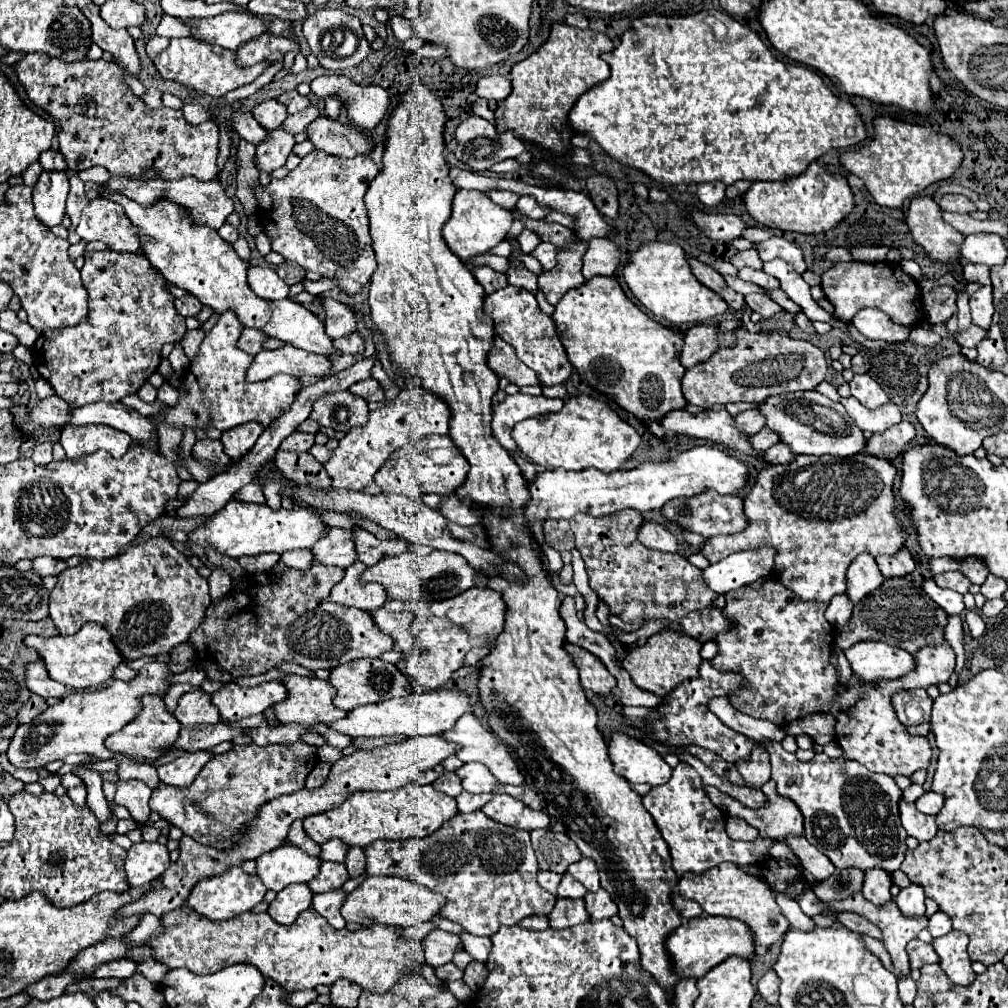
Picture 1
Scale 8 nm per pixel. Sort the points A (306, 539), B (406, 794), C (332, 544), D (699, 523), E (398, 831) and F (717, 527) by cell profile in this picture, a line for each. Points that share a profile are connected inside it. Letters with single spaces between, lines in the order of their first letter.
A
B E
C
D F

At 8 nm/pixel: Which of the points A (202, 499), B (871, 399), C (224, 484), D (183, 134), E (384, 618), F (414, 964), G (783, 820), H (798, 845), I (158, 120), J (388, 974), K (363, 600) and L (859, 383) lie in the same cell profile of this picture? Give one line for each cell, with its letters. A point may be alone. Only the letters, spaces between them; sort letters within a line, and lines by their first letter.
A C
B L
D I
E
F J
G
H
K

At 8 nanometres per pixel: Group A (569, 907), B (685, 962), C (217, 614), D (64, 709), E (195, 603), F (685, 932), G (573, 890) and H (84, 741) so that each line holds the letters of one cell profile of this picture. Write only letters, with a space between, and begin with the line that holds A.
A
B F
C
D H
E
G

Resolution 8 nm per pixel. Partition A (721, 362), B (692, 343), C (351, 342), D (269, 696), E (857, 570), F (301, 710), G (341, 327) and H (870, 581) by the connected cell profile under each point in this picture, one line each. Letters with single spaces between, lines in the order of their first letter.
A
B
C
D
E H
F
G

